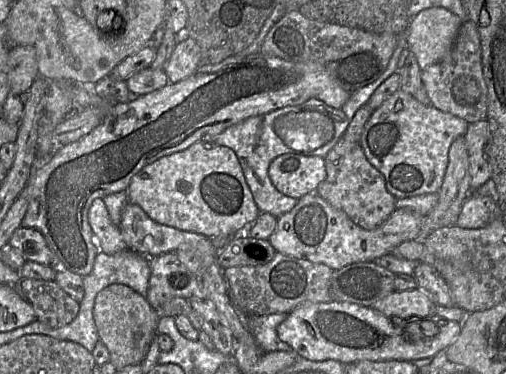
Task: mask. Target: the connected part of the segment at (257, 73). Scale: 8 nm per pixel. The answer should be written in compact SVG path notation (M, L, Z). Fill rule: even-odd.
M262 52L229 56L217 64L201 64L186 79L143 96L133 97L128 103L112 103L96 95L91 86L80 85L74 96L77 108L110 105L109 115L83 138L60 147L47 161L35 168L20 195L28 201L22 226L42 233L50 249L59 260L59 267L82 277L93 269L99 247L88 220L89 209L95 199L118 192L126 192L131 179L146 165L170 154L186 150L191 145L212 140L228 127L250 117L261 116L280 108L319 99L333 108L342 108L351 94L343 89L321 63L293 62Z

